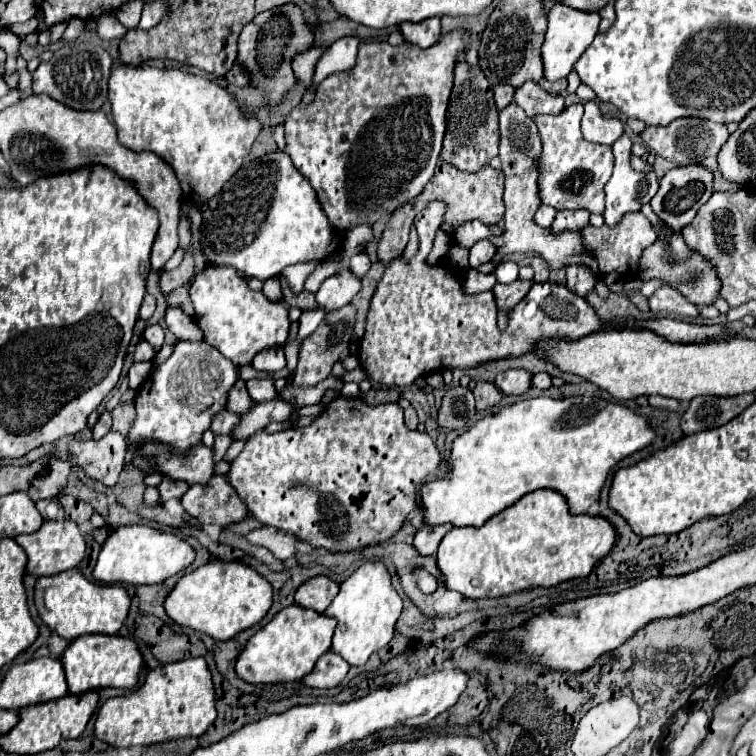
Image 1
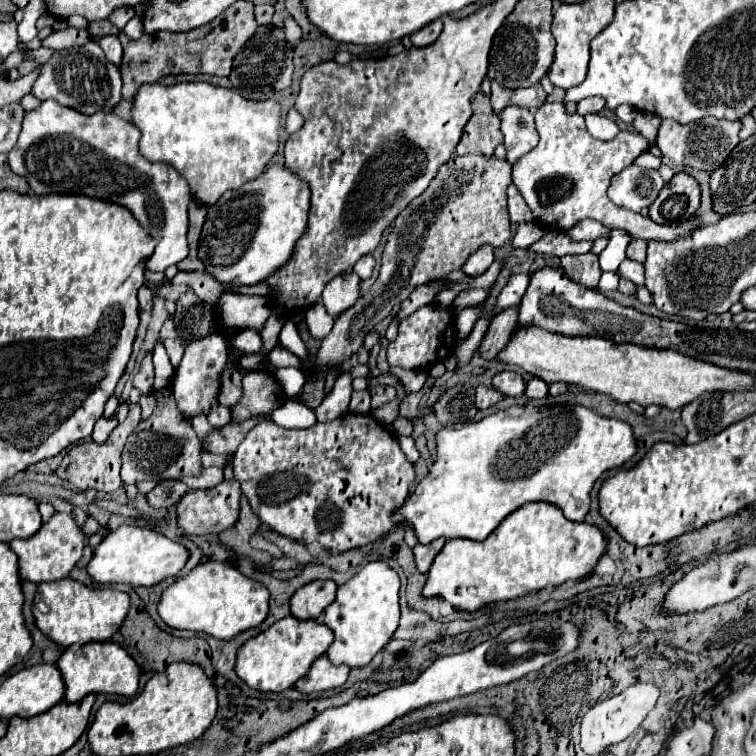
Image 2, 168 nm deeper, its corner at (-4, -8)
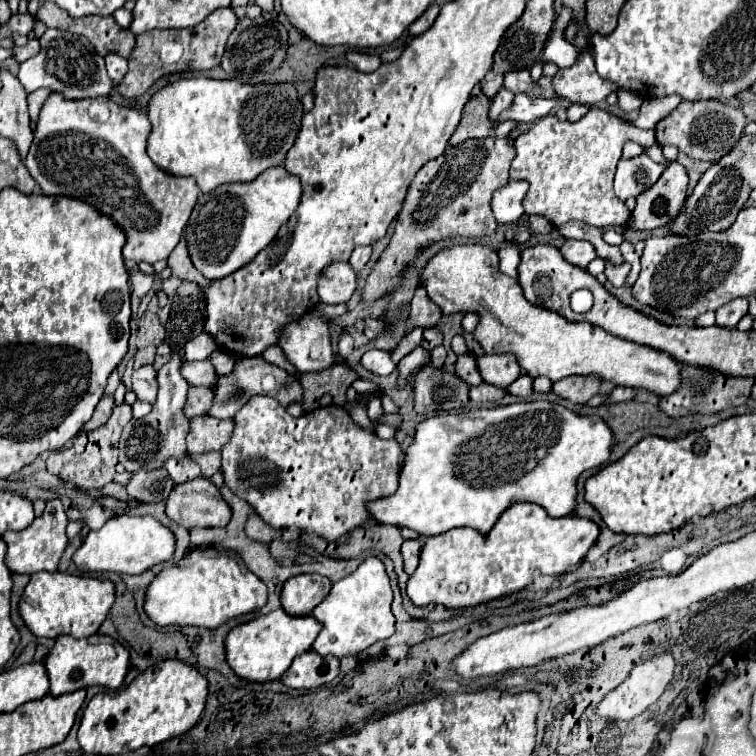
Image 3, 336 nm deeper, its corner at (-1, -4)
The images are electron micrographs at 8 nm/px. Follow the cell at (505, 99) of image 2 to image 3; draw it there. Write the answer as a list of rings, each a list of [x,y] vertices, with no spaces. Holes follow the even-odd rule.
[[[493,70],[481,80],[481,90],[487,98],[495,98],[501,86],[503,86],[503,74],[495,74]]]

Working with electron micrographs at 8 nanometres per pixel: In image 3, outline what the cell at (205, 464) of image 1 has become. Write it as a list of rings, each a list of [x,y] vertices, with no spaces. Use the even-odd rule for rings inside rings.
[[[173,354],[173,360],[167,362],[159,372],[157,372],[157,382],[159,382],[159,396],[153,404],[153,410],[139,418],[131,420],[121,434],[119,442],[119,462],[125,466],[129,472],[137,470],[155,470],[161,468],[169,458],[187,458],[185,450],[185,436],[189,432],[189,420],[185,418],[185,398],[189,384],[183,380],[181,372],[181,354]]]

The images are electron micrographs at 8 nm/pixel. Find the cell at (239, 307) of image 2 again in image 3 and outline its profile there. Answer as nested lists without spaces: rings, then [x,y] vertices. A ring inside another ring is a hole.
[[[315,310],[303,316],[301,322],[283,326],[277,346],[301,374],[323,372],[335,364],[329,344],[329,322]]]

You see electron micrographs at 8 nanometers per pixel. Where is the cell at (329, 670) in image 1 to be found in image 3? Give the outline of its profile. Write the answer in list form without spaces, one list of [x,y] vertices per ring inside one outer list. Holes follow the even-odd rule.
[[[313,650],[297,656],[291,668],[281,676],[281,682],[289,688],[311,690],[319,688],[339,676],[339,658],[319,656]]]

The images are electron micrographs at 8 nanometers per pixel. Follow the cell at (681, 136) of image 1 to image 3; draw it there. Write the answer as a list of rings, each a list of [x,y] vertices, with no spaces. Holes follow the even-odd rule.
[[[707,100],[707,102],[681,102],[667,118],[663,118],[657,128],[657,142],[671,144],[677,150],[685,152],[693,160],[707,160],[707,162],[719,162],[725,154],[731,152],[731,148],[741,138],[741,130],[745,128],[747,118],[739,108],[727,106],[723,102]]]

